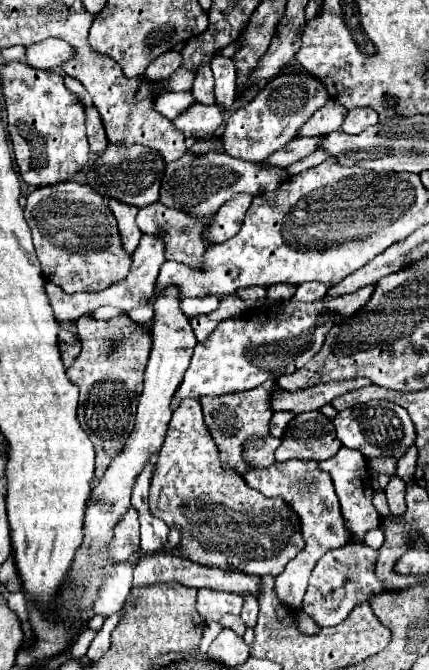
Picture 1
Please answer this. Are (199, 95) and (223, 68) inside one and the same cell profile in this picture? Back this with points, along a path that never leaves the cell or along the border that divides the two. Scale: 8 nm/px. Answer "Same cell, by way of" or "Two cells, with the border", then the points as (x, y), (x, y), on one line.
Two cells, with the border (212, 65), (213, 75), (215, 78), (215, 105)

